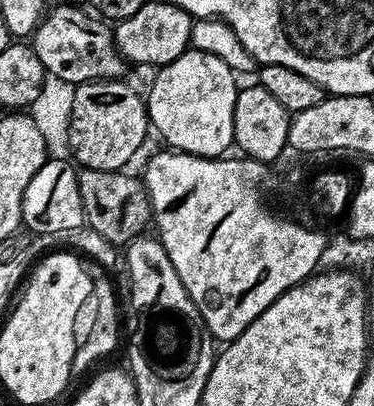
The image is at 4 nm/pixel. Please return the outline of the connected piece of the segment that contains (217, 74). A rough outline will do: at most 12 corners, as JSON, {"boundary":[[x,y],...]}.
{"boundary":[[188,49],[155,71],[153,131],[177,152],[234,146],[237,75]]}

